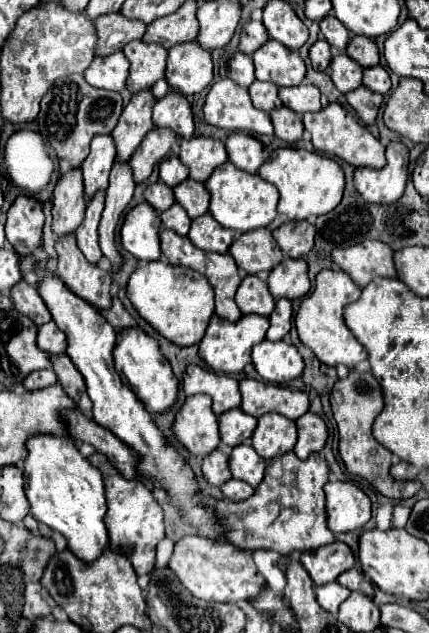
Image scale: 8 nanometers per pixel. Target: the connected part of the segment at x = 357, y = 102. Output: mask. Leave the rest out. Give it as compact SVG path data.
M357 87L355 91L349 91L347 95L347 103L357 111L357 115L363 119L363 123L367 125L375 125L375 117L377 111L383 103L383 95L369 91L367 87Z

